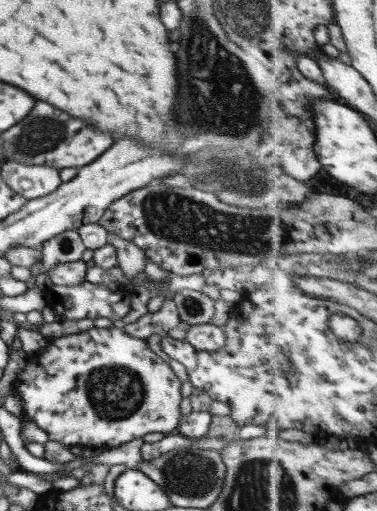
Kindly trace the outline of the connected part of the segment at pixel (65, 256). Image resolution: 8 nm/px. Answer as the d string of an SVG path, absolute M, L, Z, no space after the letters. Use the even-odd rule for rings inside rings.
M65 230L40 246L43 260L40 269L48 272L57 263L75 262L81 258L86 246L76 230Z

